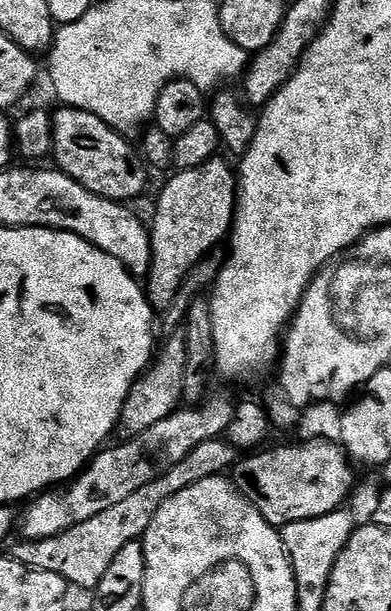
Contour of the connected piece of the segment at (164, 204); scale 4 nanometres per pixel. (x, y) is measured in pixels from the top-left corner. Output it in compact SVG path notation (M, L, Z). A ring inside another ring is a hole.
M213 159L191 169L179 169L174 175L163 187L154 205L154 222L148 225L150 270L144 278L144 292L155 311L169 310L189 272L227 240L236 200L236 173L226 161Z

